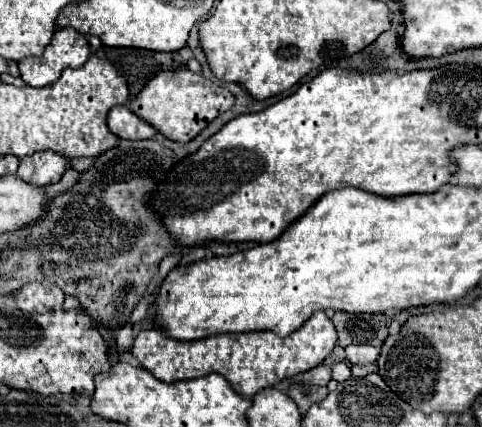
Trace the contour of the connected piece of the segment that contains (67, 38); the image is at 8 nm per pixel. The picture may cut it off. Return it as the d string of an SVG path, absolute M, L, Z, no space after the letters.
M57 29L43 57L27 57L19 63L21 79L31 87L45 87L57 81L63 69L81 67L89 59L89 41L75 29Z

